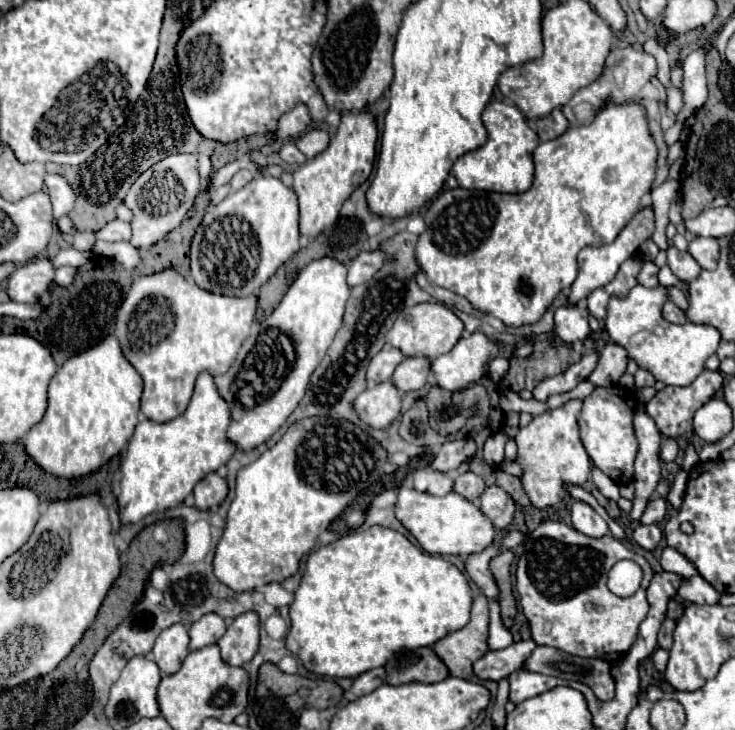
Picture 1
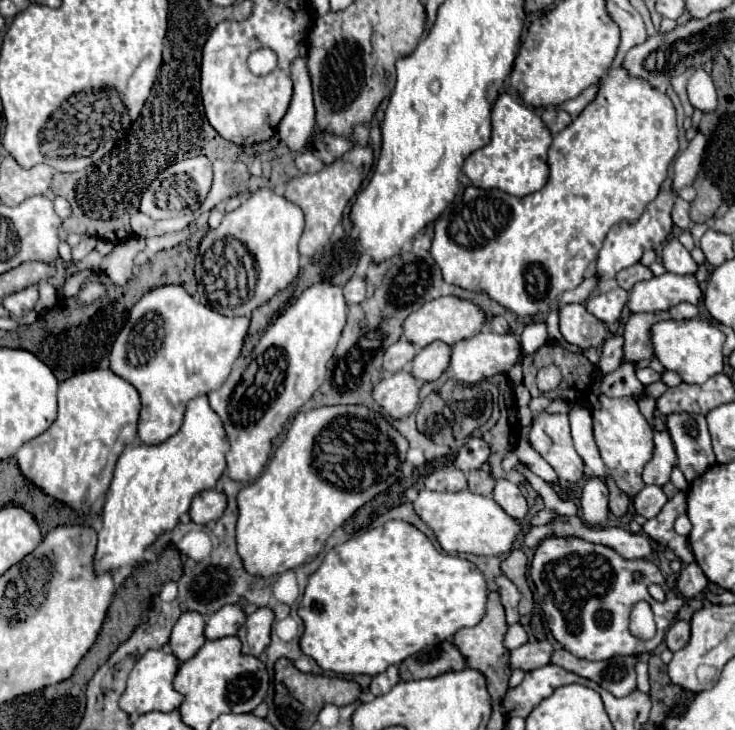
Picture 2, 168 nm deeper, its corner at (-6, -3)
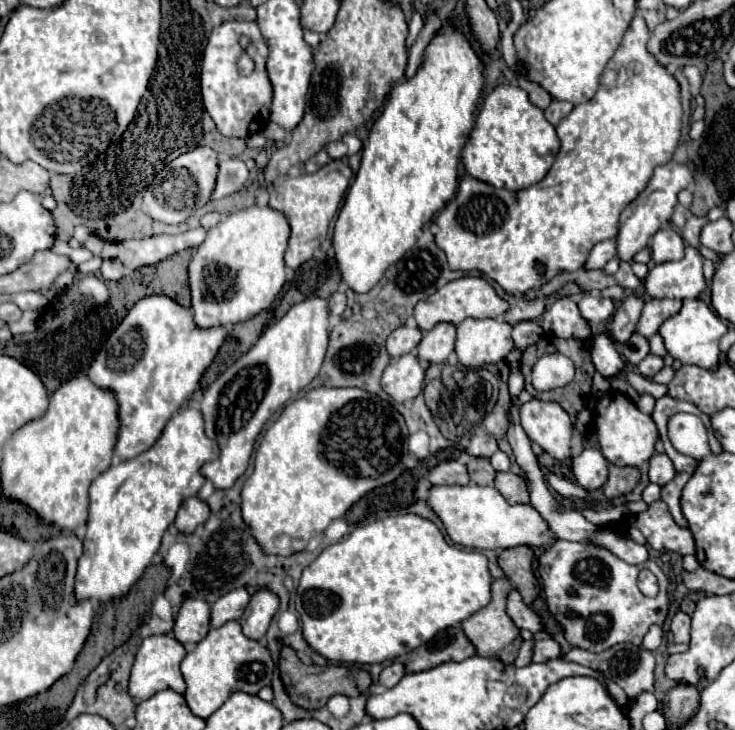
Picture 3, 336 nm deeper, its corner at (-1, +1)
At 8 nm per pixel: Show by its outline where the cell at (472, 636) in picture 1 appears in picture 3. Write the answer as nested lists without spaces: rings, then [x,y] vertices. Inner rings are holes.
[[[506,577],[496,579],[492,583],[492,601],[476,611],[472,617],[462,621],[462,631],[470,639],[470,643],[476,647],[476,655],[480,657],[494,657],[502,663],[512,663],[520,651],[522,637],[518,633],[518,627],[512,623],[512,619],[506,615],[506,593],[510,591],[510,581]]]

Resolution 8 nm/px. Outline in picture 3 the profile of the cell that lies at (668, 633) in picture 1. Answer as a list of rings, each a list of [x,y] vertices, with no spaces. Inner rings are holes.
[[[678,611],[678,613],[672,617],[670,631],[672,631],[676,643],[688,643],[688,641],[690,641],[690,617],[688,617],[686,613]]]

